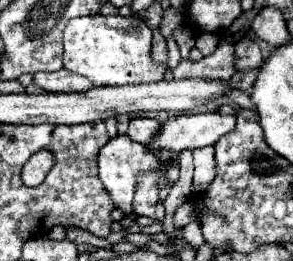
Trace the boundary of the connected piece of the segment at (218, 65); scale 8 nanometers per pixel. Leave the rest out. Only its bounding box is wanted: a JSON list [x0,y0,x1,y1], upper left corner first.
[173,43,235,81]

